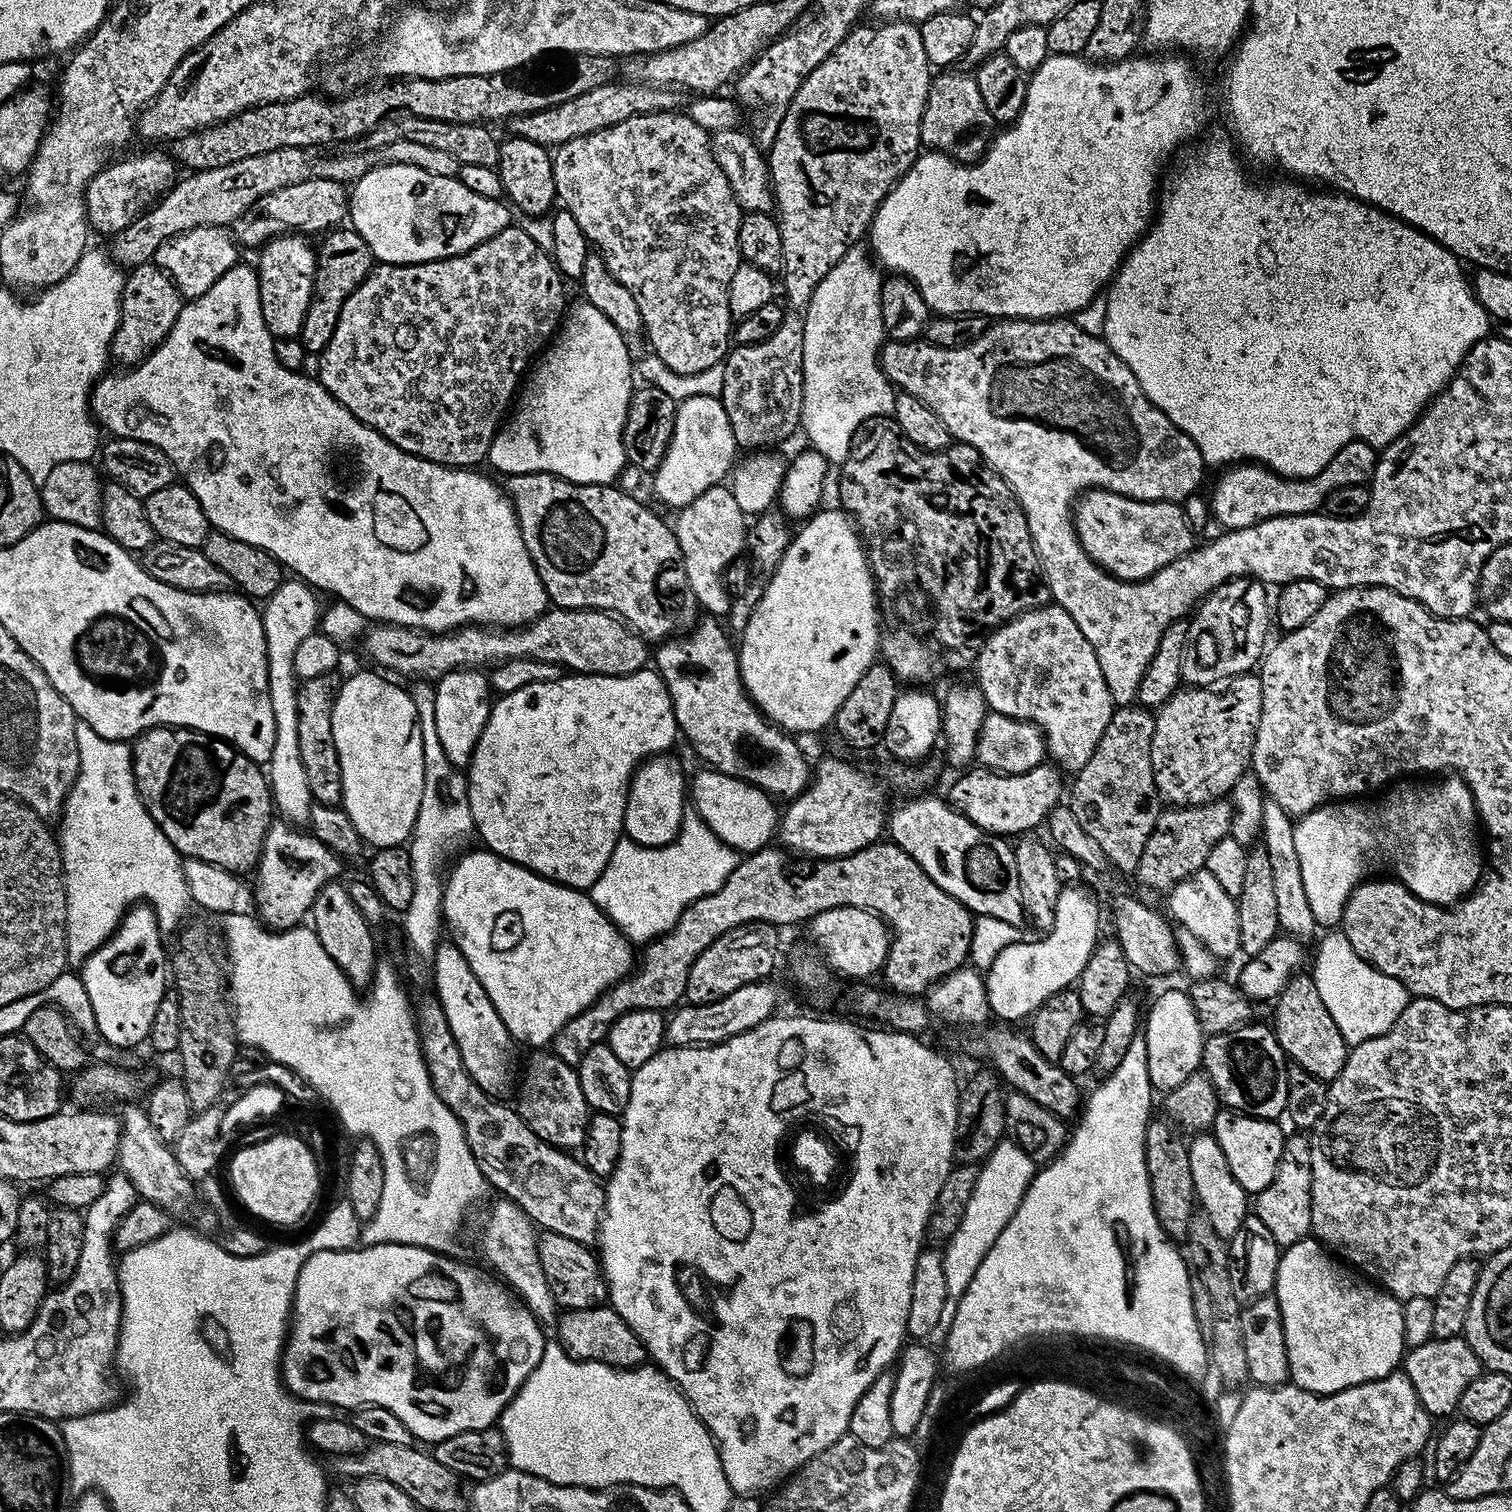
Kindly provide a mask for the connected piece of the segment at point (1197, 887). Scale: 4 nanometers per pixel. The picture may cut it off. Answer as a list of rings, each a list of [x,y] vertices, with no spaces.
[[[1203,870],[1190,874],[1171,888],[1166,899],[1168,899],[1167,915],[1181,929],[1198,938],[1211,954],[1225,958],[1240,952],[1236,900],[1230,894],[1226,894],[1226,890],[1222,890],[1221,884],[1214,879],[1214,874]]]

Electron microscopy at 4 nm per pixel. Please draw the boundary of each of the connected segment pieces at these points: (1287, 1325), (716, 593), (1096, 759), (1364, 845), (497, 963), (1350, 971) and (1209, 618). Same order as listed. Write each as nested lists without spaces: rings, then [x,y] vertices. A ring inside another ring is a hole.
[[[1305,1238],[1281,1251],[1274,1295],[1278,1298],[1278,1306],[1282,1306],[1288,1374],[1296,1387],[1325,1396],[1362,1382],[1386,1378],[1386,1374],[1401,1367],[1406,1351],[1401,1301],[1357,1274],[1347,1263],[1333,1258],[1319,1240]]]
[[[717,486],[706,490],[706,494],[698,494],[694,502],[679,509],[675,516],[674,531],[697,605],[717,618],[727,617],[732,596],[724,585],[724,571],[728,563],[746,548],[746,514],[738,506],[738,498],[734,498],[731,487]]]
[[[1133,702],[1117,707],[1110,718],[1110,726],[1102,730],[1090,762],[1075,773],[1070,807],[1082,830],[1102,846],[1113,869],[1135,873],[1138,858],[1146,850],[1146,838],[1156,825],[1162,811],[1160,794],[1156,790],[1150,746],[1154,738],[1155,715]]]
[[[1455,774],[1437,780],[1440,780],[1437,784],[1397,783],[1381,791],[1377,800],[1344,798],[1339,802],[1322,804],[1295,821],[1294,850],[1298,850],[1302,886],[1306,890],[1306,899],[1310,901],[1310,910],[1317,925],[1339,925],[1344,918],[1348,895],[1373,874],[1391,874],[1418,898],[1445,906],[1455,904],[1480,883],[1486,871],[1486,856],[1482,851],[1482,836],[1478,831],[1472,791],[1466,781]]]
[[[479,850],[480,852],[468,852],[452,868],[452,873],[447,873],[444,884],[444,915],[446,928],[452,931],[451,939],[456,944],[458,950],[465,955],[466,961],[470,964],[470,969],[477,975],[482,989],[486,990],[490,1002],[498,1012],[498,1017],[502,1018],[506,1030],[512,1035],[513,1040],[524,1044],[536,1044],[532,1046],[544,1046],[552,1041],[554,1034],[570,1022],[582,1010],[586,1010],[594,1003],[600,995],[610,986],[617,984],[623,976],[627,976],[634,967],[633,945],[624,937],[610,922],[608,915],[598,907],[587,891],[578,888],[568,888],[564,884],[557,884],[555,880],[547,880],[545,876],[540,876],[536,872],[531,872],[529,868],[524,868],[520,864],[510,862],[502,858],[496,852]]]
[[[1343,931],[1329,932],[1332,933],[1322,937],[1316,948],[1316,965],[1310,969],[1310,975],[1318,986],[1322,1003],[1326,1010],[1330,1010],[1330,1018],[1334,1018],[1338,1030],[1342,1030],[1342,1038],[1346,1038],[1350,1046],[1386,1034],[1394,1026],[1398,1014],[1402,1014],[1408,1005],[1408,989],[1393,976],[1382,974],[1373,964],[1358,958]]]
[[[1241,578],[1227,580],[1213,592],[1204,597],[1191,617],[1192,625],[1187,625],[1184,637],[1184,657],[1182,658],[1181,681],[1193,688],[1211,688],[1221,682],[1227,682],[1233,676],[1251,673],[1259,665],[1265,651],[1264,639],[1270,628],[1270,592],[1261,580]]]

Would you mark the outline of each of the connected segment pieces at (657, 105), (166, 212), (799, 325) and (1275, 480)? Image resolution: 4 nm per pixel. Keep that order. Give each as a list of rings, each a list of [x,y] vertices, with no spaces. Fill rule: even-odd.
[[[620,83],[594,86],[594,90],[586,90],[586,94],[578,94],[578,98],[570,98],[570,102],[562,102],[558,106],[550,106],[546,110],[538,110],[525,116],[514,116],[507,121],[507,131],[514,136],[530,138],[530,142],[559,146],[579,136],[594,134],[610,126],[618,126],[618,122],[626,122],[626,118],[651,112],[671,112],[681,107],[679,96],[681,93],[675,87],[663,84]]]
[[[390,142],[390,146],[375,148],[364,154],[335,154],[322,160],[311,160],[302,148],[270,150],[270,154],[254,154],[254,158],[242,158],[242,162],[230,162],[230,166],[218,166],[214,170],[192,172],[163,193],[151,206],[144,209],[126,230],[111,237],[110,255],[115,263],[131,270],[139,264],[149,263],[155,257],[158,246],[186,230],[198,226],[230,226],[258,198],[282,186],[294,186],[294,182],[306,182],[312,178],[326,178],[345,186],[355,185],[380,164],[405,164],[418,166],[426,174],[438,174],[445,178],[456,178],[460,174],[458,158],[438,150],[435,146],[422,146],[422,142]]]
[[[785,311],[784,320],[777,328],[771,329],[765,340],[757,340],[755,342],[740,342],[729,351],[728,355],[722,361],[722,369],[724,373],[720,376],[720,392],[718,391],[718,399],[724,404],[726,410],[726,418],[730,418],[730,426],[734,430],[734,438],[736,439],[736,447],[740,450],[772,450],[783,440],[791,438],[800,428],[800,415],[802,414],[802,406],[804,405],[804,363],[802,362],[802,342],[804,341],[804,318],[799,311]]]
[[[1352,440],[1338,450],[1334,458],[1323,468],[1320,474],[1311,476],[1311,478],[1306,480],[1280,476],[1264,465],[1251,462],[1231,465],[1223,471],[1225,473],[1215,484],[1212,496],[1210,495],[1211,517],[1221,529],[1232,531],[1234,529],[1245,529],[1246,526],[1256,525],[1258,522],[1268,520],[1271,517],[1303,516],[1306,513],[1320,512],[1323,509],[1326,498],[1334,490],[1344,489],[1346,486],[1371,483],[1377,459],[1377,449],[1372,448],[1368,443],[1364,443],[1361,440]]]

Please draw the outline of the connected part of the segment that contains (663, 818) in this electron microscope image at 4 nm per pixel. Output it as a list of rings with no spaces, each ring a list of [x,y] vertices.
[[[673,754],[650,756],[632,774],[624,807],[623,835],[647,848],[661,848],[676,840],[686,815],[686,776]]]

